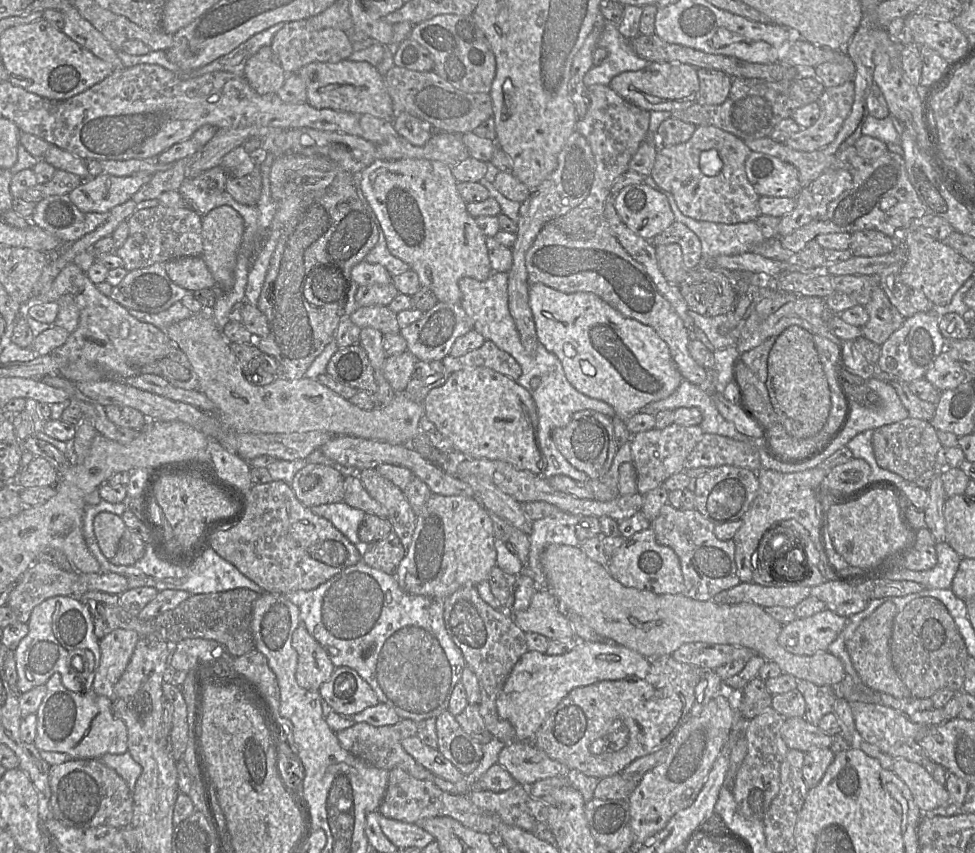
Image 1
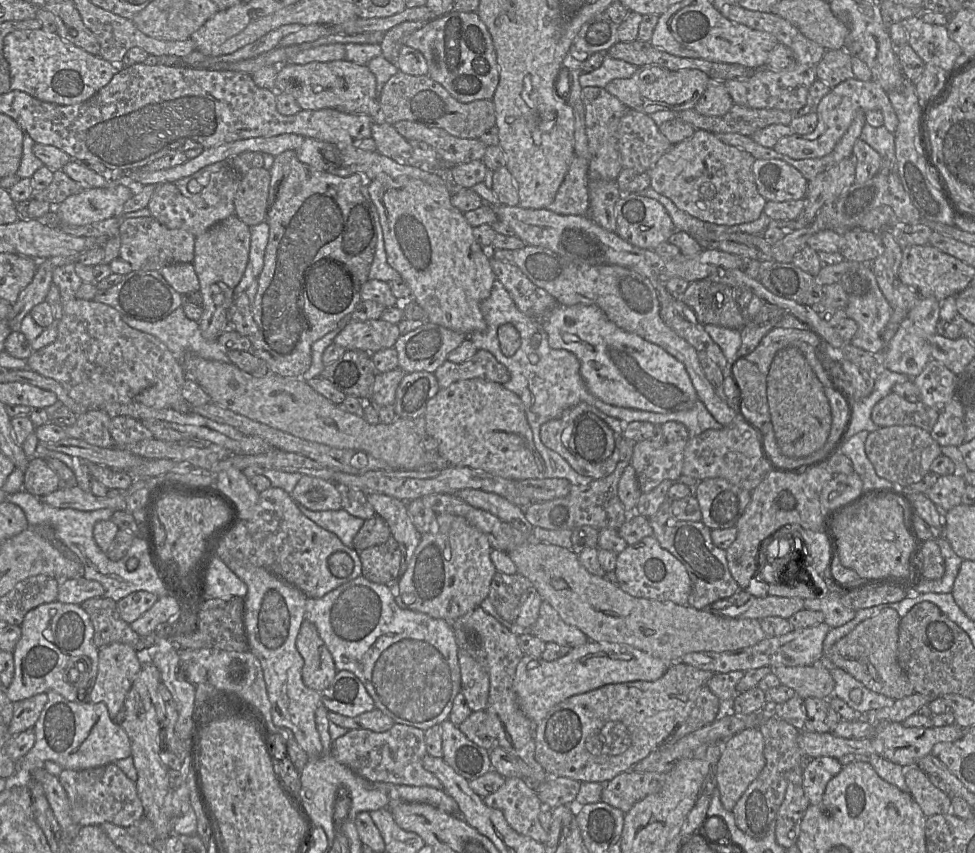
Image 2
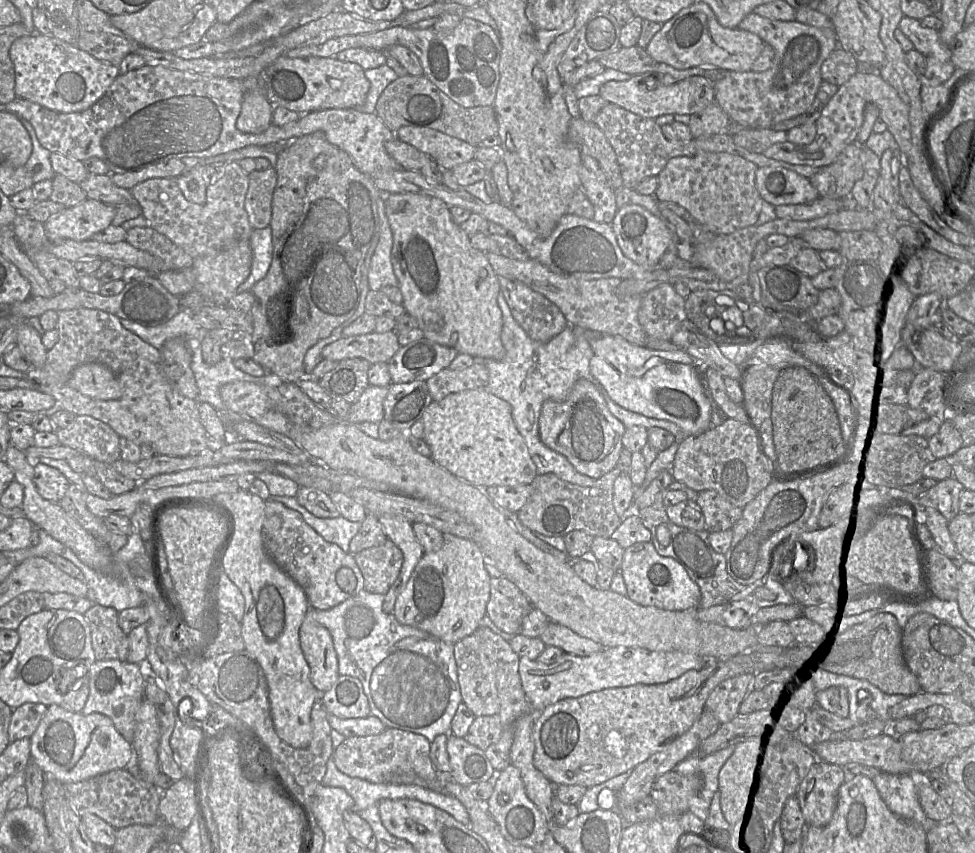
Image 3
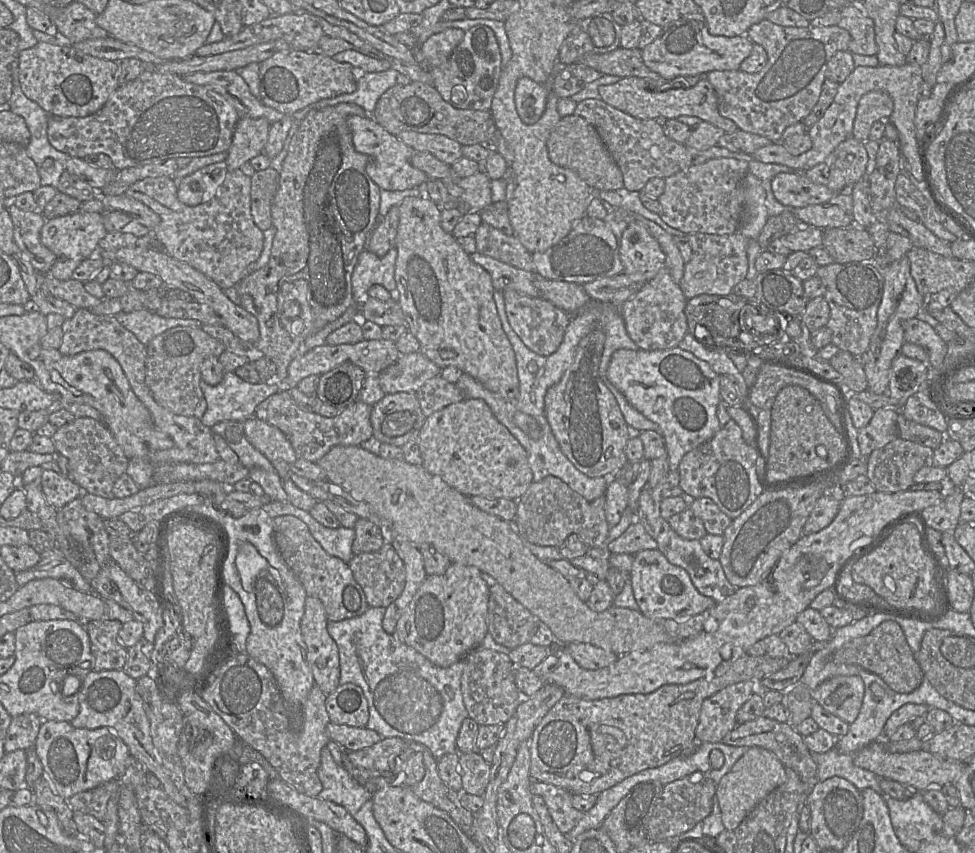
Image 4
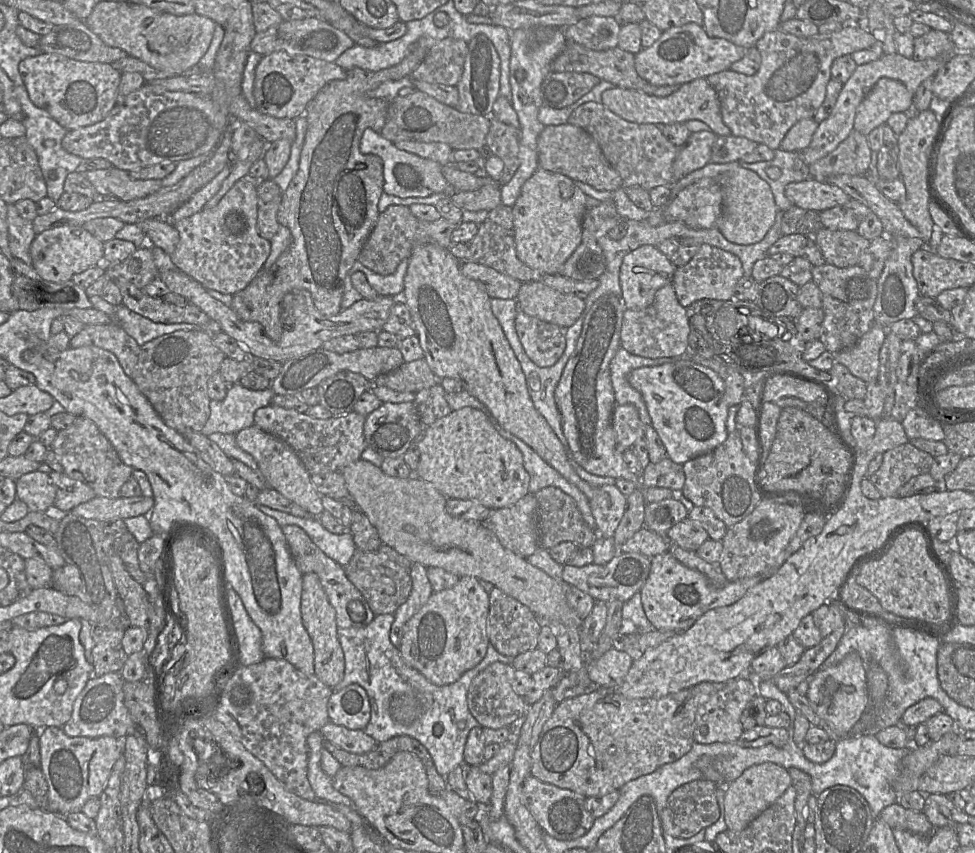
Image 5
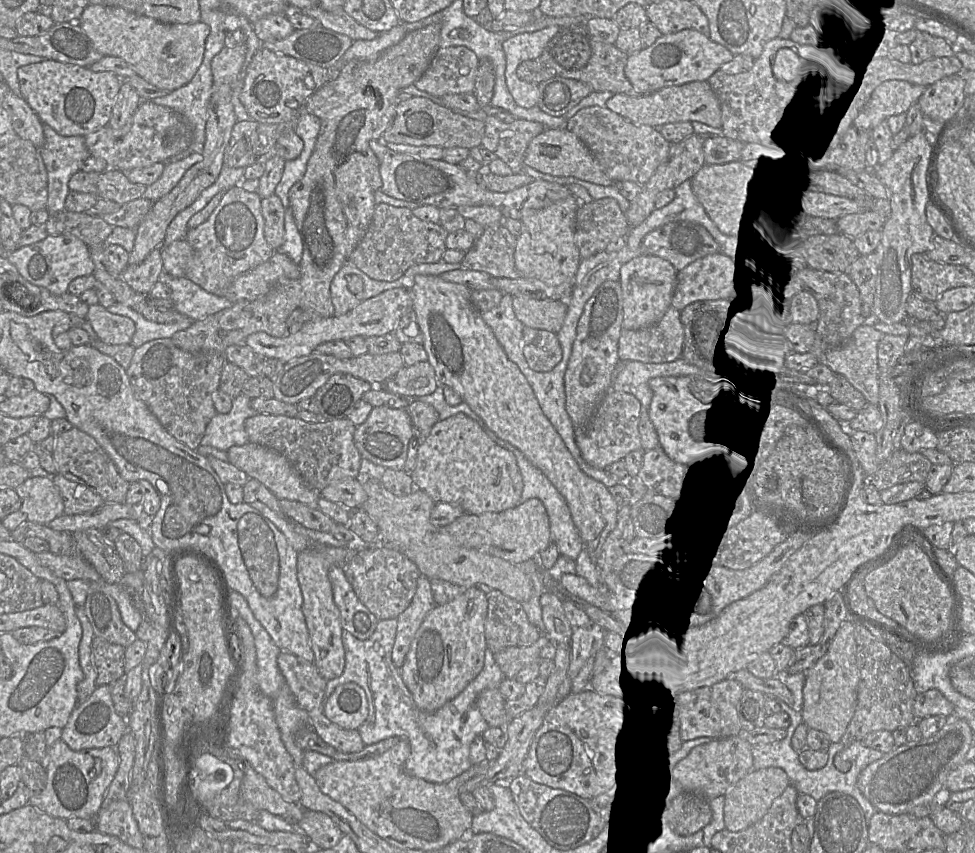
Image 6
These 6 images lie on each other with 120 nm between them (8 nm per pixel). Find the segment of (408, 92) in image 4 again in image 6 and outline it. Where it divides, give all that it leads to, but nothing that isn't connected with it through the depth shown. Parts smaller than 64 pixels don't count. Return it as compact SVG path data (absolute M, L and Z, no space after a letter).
M412 96L406 100L399 100L394 121L382 134L381 140L384 143L435 146L442 149L454 147L471 149L481 145L484 130L485 124L481 120L456 113L428 98Z

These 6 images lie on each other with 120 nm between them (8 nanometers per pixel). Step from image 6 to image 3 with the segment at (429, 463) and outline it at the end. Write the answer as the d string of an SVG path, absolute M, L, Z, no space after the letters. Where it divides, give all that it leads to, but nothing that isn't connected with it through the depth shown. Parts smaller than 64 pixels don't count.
M484 388L464 390L449 394L440 401L432 401L422 417L422 422L423 440L431 450L431 458L451 474L473 486L487 489L492 486L531 484L538 475L526 443L515 426L510 404Z

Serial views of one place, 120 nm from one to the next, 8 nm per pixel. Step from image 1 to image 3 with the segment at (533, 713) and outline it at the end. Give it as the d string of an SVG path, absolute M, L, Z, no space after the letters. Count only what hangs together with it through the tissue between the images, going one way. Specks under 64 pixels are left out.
M614 647L603 648L586 657L565 653L550 665L520 657L519 676L531 710L540 713L548 706L566 698L578 698L608 688L662 684L680 677L689 670L702 669L705 665L706 659L693 653Z

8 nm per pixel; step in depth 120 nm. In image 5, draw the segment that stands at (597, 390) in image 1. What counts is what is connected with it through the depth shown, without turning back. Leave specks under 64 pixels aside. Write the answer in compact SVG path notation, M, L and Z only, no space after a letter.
M678 360L634 369L628 375L628 382L642 395L651 425L667 457L674 463L683 465L726 440L729 406L725 399L724 380L713 370L689 360Z

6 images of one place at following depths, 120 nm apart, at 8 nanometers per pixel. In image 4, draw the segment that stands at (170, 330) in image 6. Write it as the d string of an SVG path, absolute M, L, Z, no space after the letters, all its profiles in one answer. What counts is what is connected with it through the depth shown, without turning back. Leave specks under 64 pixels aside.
M144 309L130 313L120 313L117 320L144 345L156 336L174 327L198 328L201 323L193 319L165 318Z

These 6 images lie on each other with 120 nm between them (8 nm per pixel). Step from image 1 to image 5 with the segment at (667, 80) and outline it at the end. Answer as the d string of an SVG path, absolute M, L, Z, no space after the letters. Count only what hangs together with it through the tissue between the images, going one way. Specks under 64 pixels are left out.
M698 78L681 84L677 90L666 96L649 96L639 90L613 87L605 90L602 104L621 118L639 124L673 124L688 120L700 120L707 124L717 136L731 135L729 127L723 122L720 102L716 91L706 78Z

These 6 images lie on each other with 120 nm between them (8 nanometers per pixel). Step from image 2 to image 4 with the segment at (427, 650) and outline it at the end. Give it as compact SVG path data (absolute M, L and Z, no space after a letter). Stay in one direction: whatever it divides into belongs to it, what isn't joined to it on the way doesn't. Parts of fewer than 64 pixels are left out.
M368 607L360 616L340 621L328 621L327 631L339 651L339 684L354 683L364 692L368 701L369 718L366 727L376 731L382 738L399 737L424 745L438 760L445 754L457 752L456 740L462 722L469 717L461 692L461 676L464 660L439 667L415 649L402 643L394 634L387 633L382 620L384 607Z

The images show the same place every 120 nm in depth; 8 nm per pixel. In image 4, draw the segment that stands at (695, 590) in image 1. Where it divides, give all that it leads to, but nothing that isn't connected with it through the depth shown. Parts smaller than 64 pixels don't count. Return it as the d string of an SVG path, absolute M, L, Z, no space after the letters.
M669 471L666 480L654 489L646 486L642 489L639 497L636 520L640 521L646 532L657 542L659 551L672 564L683 568L689 574L691 581L698 592L720 603L733 595L738 588L733 586L726 578L720 561L710 558L703 550L699 540L687 540L680 537L670 527L667 520L660 515L660 503L662 493L679 485L679 471Z

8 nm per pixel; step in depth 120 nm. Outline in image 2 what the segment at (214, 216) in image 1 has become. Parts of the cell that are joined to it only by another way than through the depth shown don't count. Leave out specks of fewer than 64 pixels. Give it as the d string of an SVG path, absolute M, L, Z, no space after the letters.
M236 214L217 223L196 237L193 266L200 282L203 298L203 315L199 321L202 335L209 341L216 341L234 306L235 288L240 283L250 256L250 226Z

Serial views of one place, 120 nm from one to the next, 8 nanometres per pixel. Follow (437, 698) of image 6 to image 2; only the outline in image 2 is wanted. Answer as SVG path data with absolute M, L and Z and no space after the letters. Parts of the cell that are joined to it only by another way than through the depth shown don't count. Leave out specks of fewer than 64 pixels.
M437 515L434 528L421 535L407 570L394 584L397 605L453 623L488 597L497 572L491 561L491 551L487 537L463 517Z

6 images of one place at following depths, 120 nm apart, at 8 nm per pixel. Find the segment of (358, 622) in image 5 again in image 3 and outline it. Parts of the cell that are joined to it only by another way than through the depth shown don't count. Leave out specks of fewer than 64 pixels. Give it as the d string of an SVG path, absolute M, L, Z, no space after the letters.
M271 495L265 501L262 541L268 557L303 589L310 607L313 609L328 610L355 596L364 589L364 579L354 555L344 552L336 544L327 542L305 522L299 512L287 508L278 501L272 500Z

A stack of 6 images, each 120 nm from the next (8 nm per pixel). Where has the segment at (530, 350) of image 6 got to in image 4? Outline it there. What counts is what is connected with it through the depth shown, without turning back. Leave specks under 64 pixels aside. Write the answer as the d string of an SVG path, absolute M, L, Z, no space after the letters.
M511 289L502 291L502 294L509 324L525 346L541 356L554 353L563 341L571 315L540 297L524 295Z

